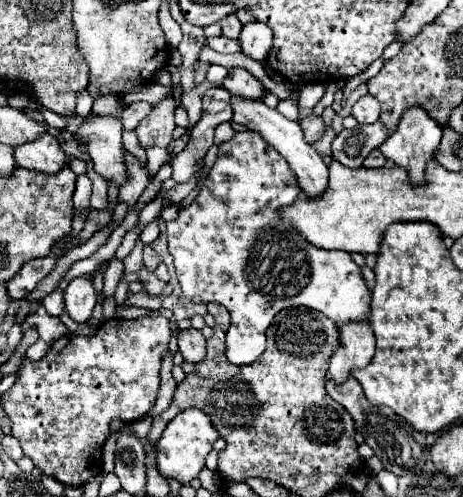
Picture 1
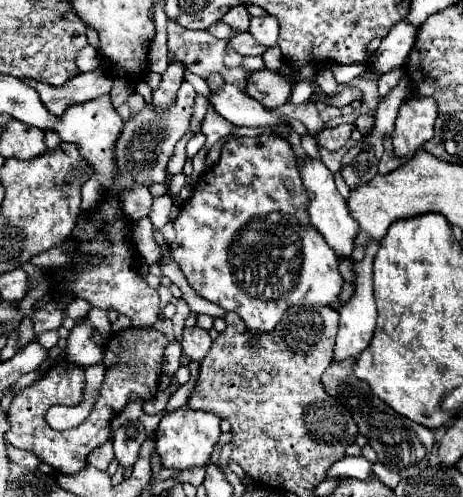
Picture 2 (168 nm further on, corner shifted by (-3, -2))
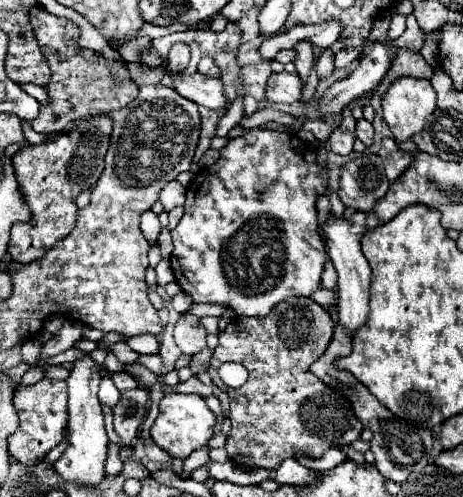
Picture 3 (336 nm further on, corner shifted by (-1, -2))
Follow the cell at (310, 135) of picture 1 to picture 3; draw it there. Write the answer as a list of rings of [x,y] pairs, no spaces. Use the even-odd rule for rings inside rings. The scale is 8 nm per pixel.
[[[348,115],[342,125],[330,135],[328,143],[330,143],[330,149],[338,155],[350,155],[352,153],[352,147],[354,147],[354,141],[356,141],[356,119],[352,115]]]

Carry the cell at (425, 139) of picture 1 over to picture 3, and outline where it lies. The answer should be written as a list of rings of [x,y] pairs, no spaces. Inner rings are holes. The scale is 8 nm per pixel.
[[[398,77],[382,95],[382,119],[398,143],[422,131],[426,117],[436,109],[436,91],[430,81]]]

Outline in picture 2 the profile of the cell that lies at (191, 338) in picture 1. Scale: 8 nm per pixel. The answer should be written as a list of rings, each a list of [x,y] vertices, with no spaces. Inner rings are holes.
[[[190,327],[190,329],[184,329],[182,333],[182,349],[184,349],[184,355],[190,359],[190,361],[202,361],[208,353],[212,345],[212,339],[208,335],[208,331],[200,329],[200,327]]]

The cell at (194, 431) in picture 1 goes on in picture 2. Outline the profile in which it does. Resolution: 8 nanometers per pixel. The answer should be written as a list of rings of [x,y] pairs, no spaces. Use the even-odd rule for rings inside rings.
[[[180,407],[162,417],[156,429],[156,451],[160,455],[160,463],[168,469],[184,471],[192,467],[204,467],[210,461],[214,445],[220,435],[220,417],[208,411],[192,411]]]

